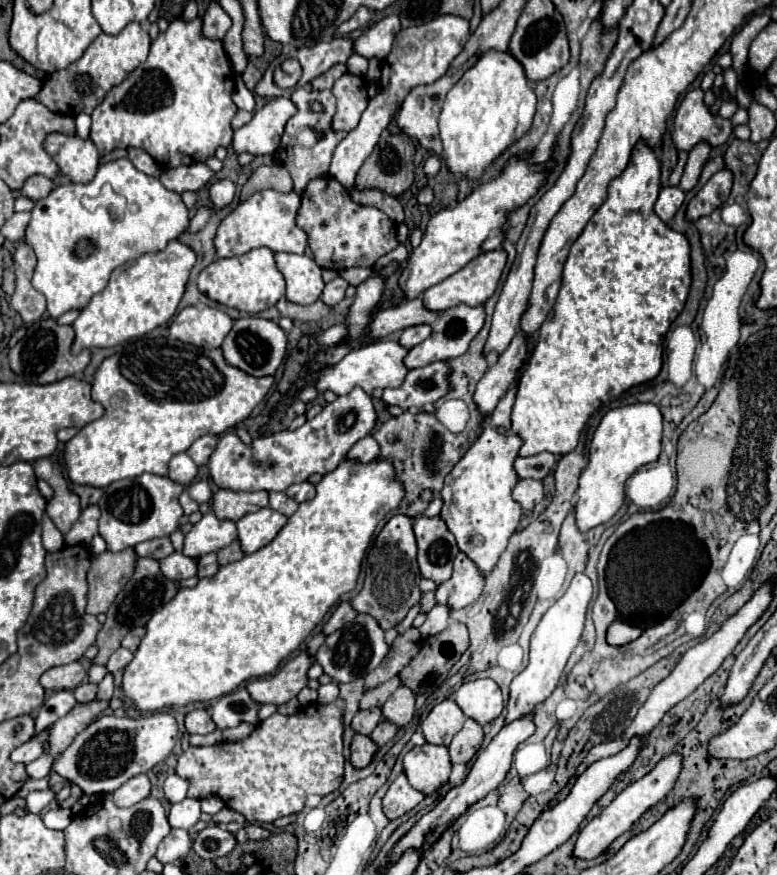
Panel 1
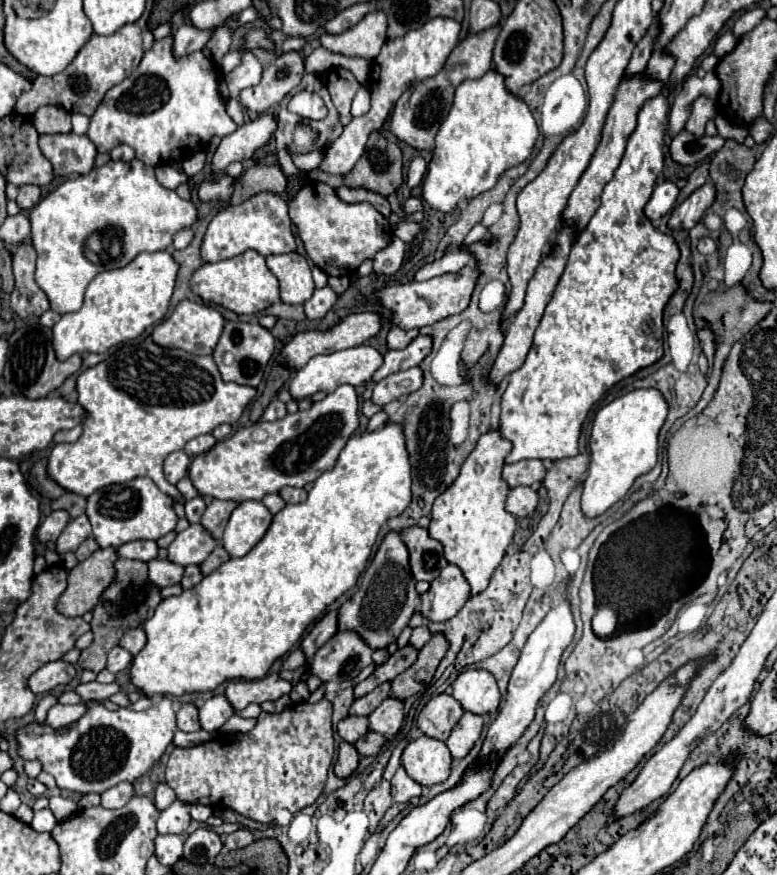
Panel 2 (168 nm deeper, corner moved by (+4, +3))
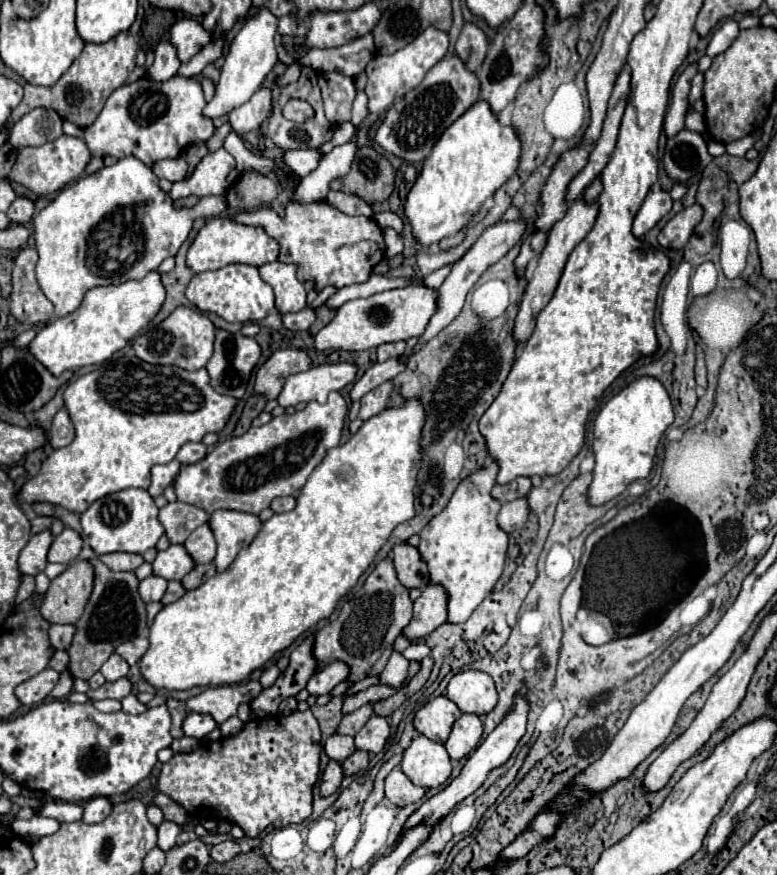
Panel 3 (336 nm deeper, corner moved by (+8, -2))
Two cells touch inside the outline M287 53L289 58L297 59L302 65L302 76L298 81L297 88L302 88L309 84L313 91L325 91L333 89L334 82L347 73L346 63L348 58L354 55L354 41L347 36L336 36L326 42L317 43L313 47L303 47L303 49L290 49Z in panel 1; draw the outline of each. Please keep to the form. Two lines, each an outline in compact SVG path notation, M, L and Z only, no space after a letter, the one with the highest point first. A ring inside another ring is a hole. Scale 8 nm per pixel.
M336 36L326 42L317 43L313 47L290 49L289 58L297 59L302 65L302 76L297 88L302 88L323 75L338 63L346 64L348 58L354 55L354 41L347 36Z
M338 63L331 67L326 73L323 75L319 75L314 79L310 86L313 91L325 91L333 89L334 82L341 77L341 75L345 75L347 73L346 64Z

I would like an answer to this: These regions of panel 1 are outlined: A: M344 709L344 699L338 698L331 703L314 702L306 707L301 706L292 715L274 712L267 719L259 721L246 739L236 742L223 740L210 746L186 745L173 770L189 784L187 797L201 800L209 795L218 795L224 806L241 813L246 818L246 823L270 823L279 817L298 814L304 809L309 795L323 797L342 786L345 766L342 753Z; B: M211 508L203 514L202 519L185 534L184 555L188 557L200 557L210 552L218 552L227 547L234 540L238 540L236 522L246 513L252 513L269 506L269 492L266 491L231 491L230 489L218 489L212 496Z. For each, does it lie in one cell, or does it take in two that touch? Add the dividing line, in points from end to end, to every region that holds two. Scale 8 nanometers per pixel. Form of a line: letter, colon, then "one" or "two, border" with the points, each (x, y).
A: one
B: two, border (211, 508), (221, 518), (230, 518), (235, 522)

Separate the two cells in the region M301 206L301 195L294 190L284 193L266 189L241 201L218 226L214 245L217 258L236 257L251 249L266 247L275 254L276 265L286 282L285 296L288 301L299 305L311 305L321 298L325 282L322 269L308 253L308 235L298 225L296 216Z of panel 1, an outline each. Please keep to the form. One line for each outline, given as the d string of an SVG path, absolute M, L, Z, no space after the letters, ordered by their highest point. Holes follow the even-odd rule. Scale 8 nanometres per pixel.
M266 189L254 193L246 201L241 201L218 226L217 235L214 238L217 258L244 255L258 247L266 247L274 254L278 252L305 254L309 248L308 235L296 225L300 206L301 195L294 190L284 193Z
M278 252L275 261L286 282L285 296L288 301L311 305L321 298L325 286L323 268L318 266L310 253Z

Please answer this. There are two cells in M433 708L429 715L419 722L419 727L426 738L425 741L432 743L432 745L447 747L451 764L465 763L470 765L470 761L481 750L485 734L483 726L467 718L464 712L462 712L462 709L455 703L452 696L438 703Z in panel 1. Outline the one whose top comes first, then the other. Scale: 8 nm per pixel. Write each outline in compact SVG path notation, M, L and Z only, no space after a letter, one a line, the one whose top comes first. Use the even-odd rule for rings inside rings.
M452 696L433 708L429 715L419 722L419 727L426 738L425 741L447 747L454 735L462 729L467 717Z
M467 718L462 729L454 735L450 745L447 745L451 764L468 764L479 754L485 731L483 726Z

